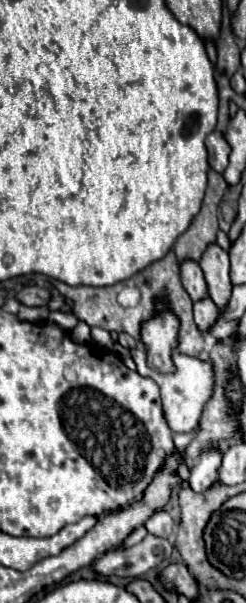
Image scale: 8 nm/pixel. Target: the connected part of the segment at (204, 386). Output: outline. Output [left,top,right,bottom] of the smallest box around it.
[131,347,213,433]

